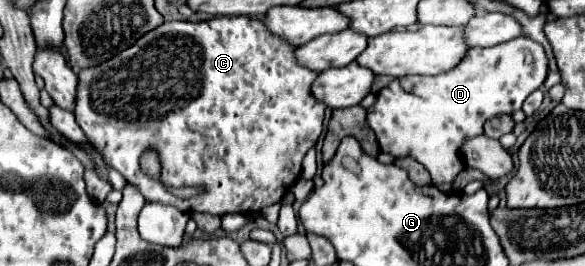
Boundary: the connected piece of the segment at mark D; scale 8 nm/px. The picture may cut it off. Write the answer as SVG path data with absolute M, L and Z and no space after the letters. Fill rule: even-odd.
M513 38L513 42L503 42L501 46L471 48L465 54L465 62L459 62L455 70L447 70L437 76L405 76L397 78L377 92L375 104L367 110L367 124L375 132L379 150L391 154L393 158L411 156L431 174L435 186L443 182L453 182L455 176L465 170L461 158L461 146L465 140L481 136L483 124L497 114L513 114L521 110L525 98L535 92L547 76L547 56L541 44L529 38Z

